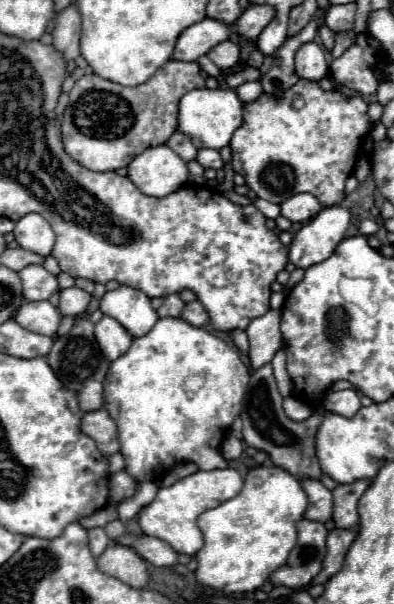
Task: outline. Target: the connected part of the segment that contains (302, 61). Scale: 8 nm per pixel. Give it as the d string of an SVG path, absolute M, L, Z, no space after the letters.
M315 42L303 44L297 50L297 54L295 54L295 72L297 72L299 78L315 80L315 82L319 82L321 78L325 78L329 74L325 54Z

